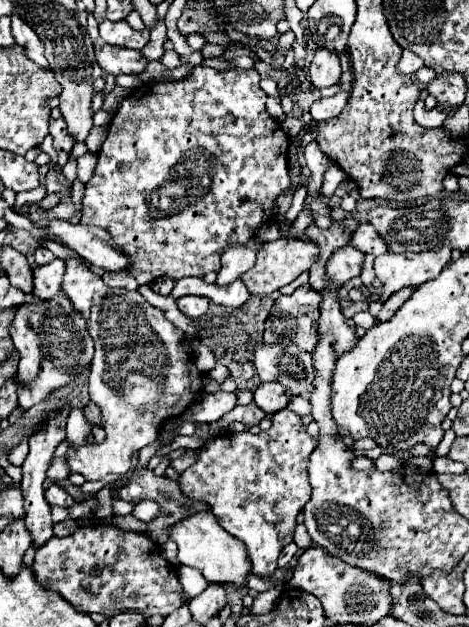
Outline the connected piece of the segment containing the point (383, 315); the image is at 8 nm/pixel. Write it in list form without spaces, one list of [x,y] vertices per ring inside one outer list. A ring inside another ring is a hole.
[[[405,287],[405,289],[397,291],[393,297],[389,297],[389,299],[383,303],[383,309],[381,309],[381,313],[377,315],[377,319],[379,319],[379,321],[391,319],[393,313],[411,297],[411,293],[413,293],[413,287]]]

